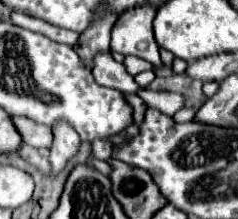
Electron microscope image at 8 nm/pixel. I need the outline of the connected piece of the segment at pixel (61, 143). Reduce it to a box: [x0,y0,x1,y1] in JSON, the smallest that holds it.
[50,121,80,173]

